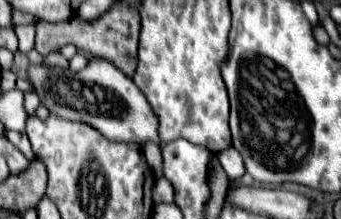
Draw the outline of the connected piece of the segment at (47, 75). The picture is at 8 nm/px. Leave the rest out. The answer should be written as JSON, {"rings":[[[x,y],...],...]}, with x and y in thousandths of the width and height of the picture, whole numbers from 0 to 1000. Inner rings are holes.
{"rings":[[[267,269],[261,297],[232,324],[232,333],[202,333],[202,315],[173,315],[173,306],[132,306],[132,297],[91,297],[85,315],[85,370],[103,388],[103,425],[114,434],[120,470],[150,507],[150,525],[202,543],[202,553],[238,553],[267,580],[279,580],[296,616],[331,644],[361,644],[361,653],[460,653],[478,671],[484,653],[466,653],[466,543],[455,543],[455,507],[443,507],[443,479],[408,416],[408,397],[390,379],[384,352],[361,342],[331,288],[314,288],[308,269]]]}

